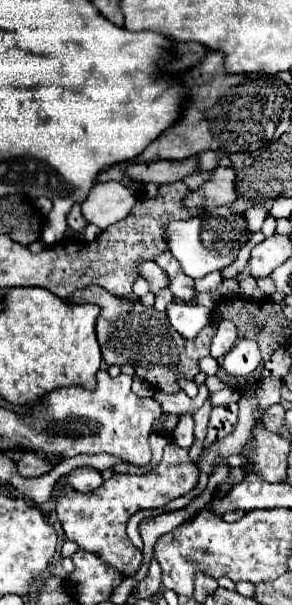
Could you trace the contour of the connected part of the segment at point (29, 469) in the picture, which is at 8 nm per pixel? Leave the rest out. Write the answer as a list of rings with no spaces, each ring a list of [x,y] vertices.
[[[24,453],[22,461],[18,463],[18,471],[22,477],[40,477],[44,473],[50,473],[58,461],[50,457],[40,457],[36,453]]]

